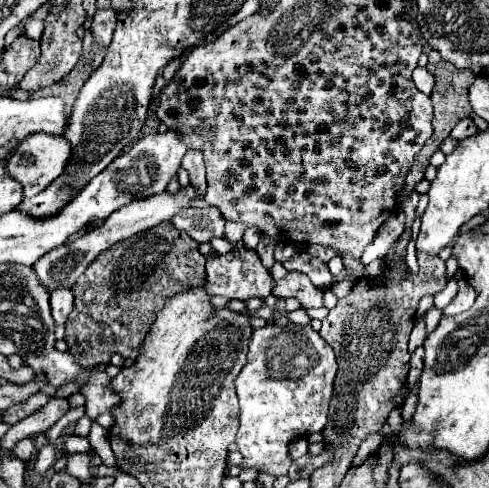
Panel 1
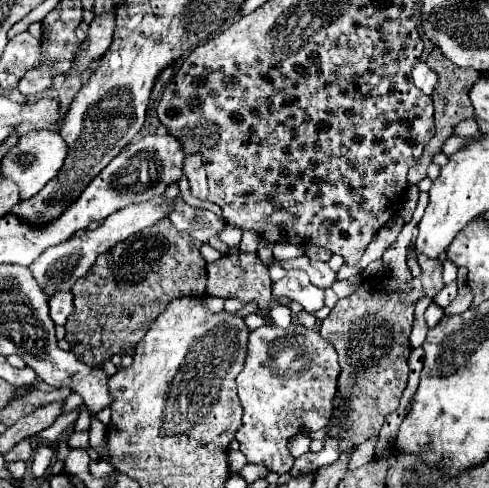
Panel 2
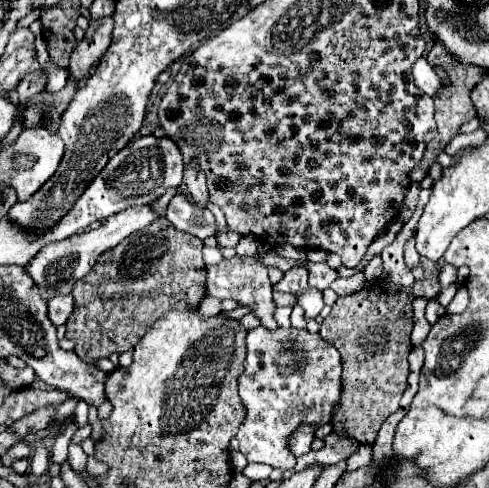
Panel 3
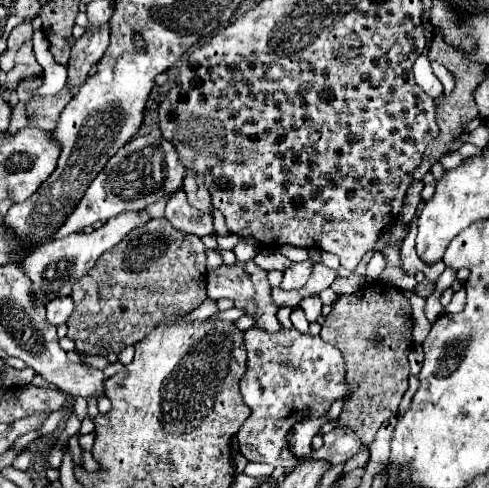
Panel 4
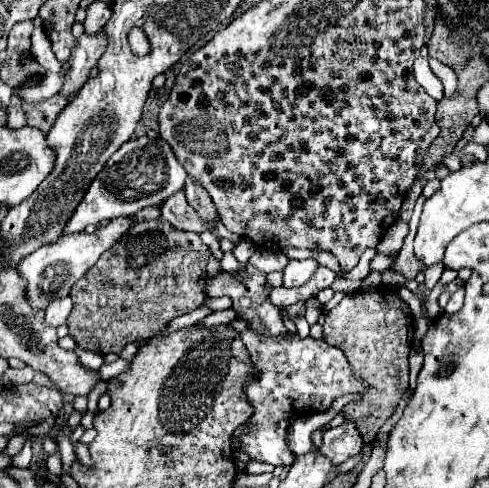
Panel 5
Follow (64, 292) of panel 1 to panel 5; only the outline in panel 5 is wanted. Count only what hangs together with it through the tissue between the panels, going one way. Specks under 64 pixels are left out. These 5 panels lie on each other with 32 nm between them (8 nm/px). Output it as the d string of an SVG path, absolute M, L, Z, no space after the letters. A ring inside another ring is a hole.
M60 298L60 300L54 300L46 306L46 324L48 326L60 326L66 322L68 314L72 312L72 300L70 298Z

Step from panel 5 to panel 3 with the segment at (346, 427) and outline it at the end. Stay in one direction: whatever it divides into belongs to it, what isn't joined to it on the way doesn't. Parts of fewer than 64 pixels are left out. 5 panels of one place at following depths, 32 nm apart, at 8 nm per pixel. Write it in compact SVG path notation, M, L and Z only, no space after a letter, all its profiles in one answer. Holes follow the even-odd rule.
M328 434L324 438L324 448L318 450L318 452L308 452L308 454L300 456L292 472L304 470L304 468L314 466L314 464L324 464L324 466L336 464L336 462L348 458L350 454L354 454L354 448L356 446L352 444L352 440L344 440L344 436L332 436L332 434Z

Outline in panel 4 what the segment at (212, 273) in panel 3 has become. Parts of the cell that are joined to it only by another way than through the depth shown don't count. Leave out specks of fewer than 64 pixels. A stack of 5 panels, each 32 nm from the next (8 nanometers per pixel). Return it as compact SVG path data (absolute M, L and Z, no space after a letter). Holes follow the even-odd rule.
M236 260L234 266L224 266L220 264L218 268L214 270L208 270L208 296L216 296L216 298L230 298L234 300L234 304L238 308L244 308L246 314L250 314L254 320L256 320L256 326L258 328L264 328L268 332L278 332L282 330L278 318L276 318L276 310L278 306L272 304L272 298L270 298L270 292L272 292L272 286L268 284L268 278L266 278L266 270L262 270L260 266L254 264L254 260L246 260L246 262L240 262Z

